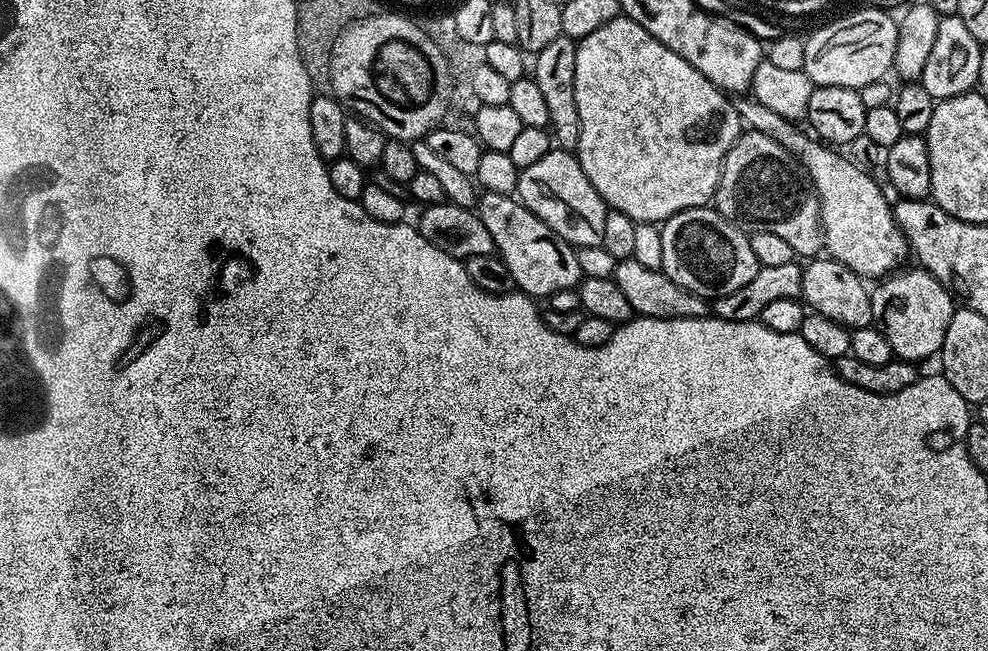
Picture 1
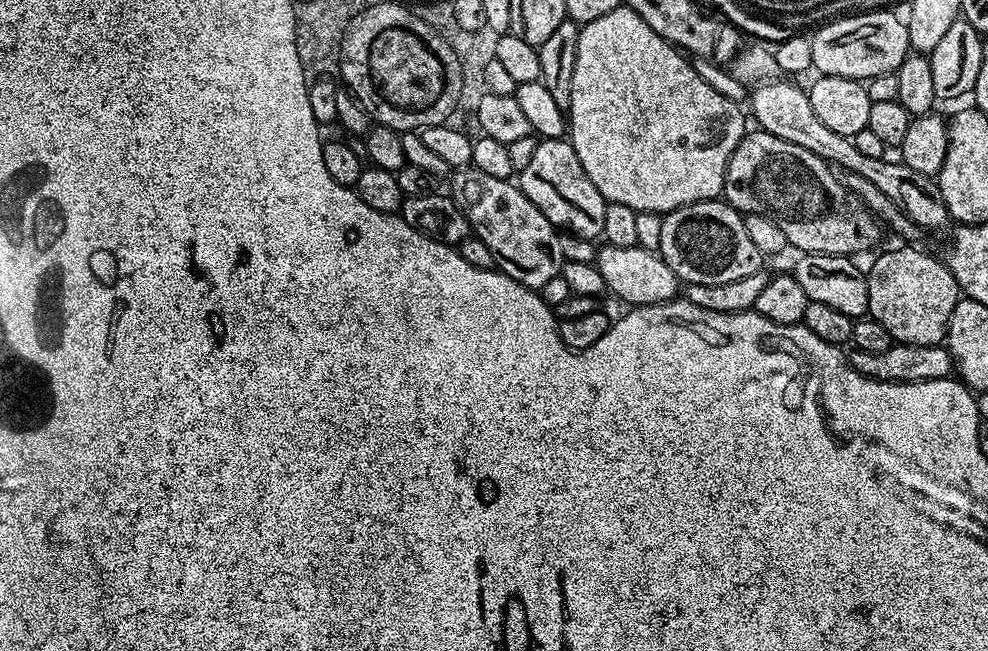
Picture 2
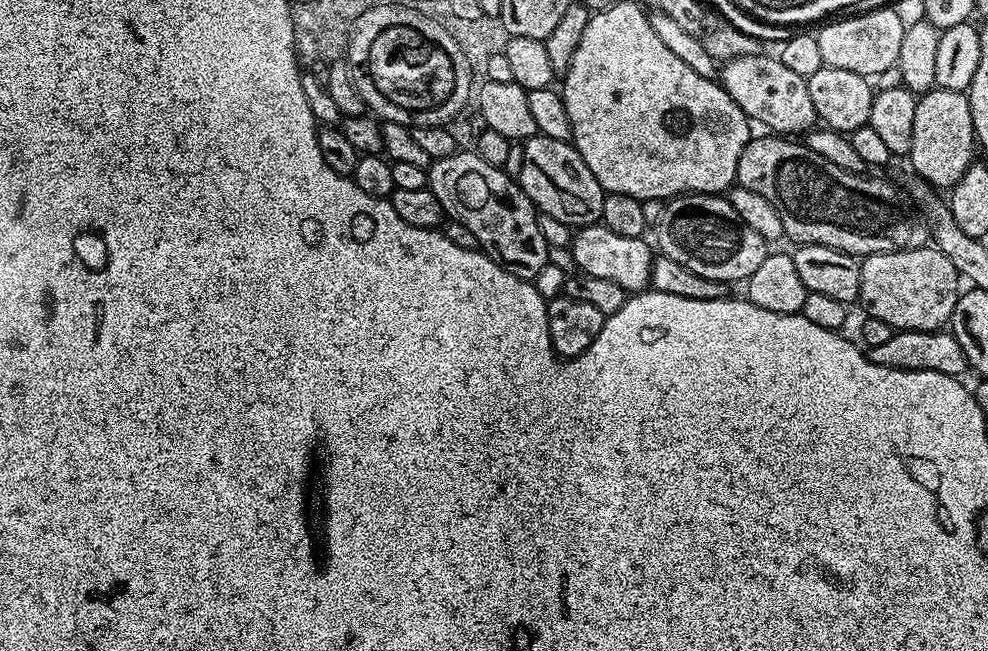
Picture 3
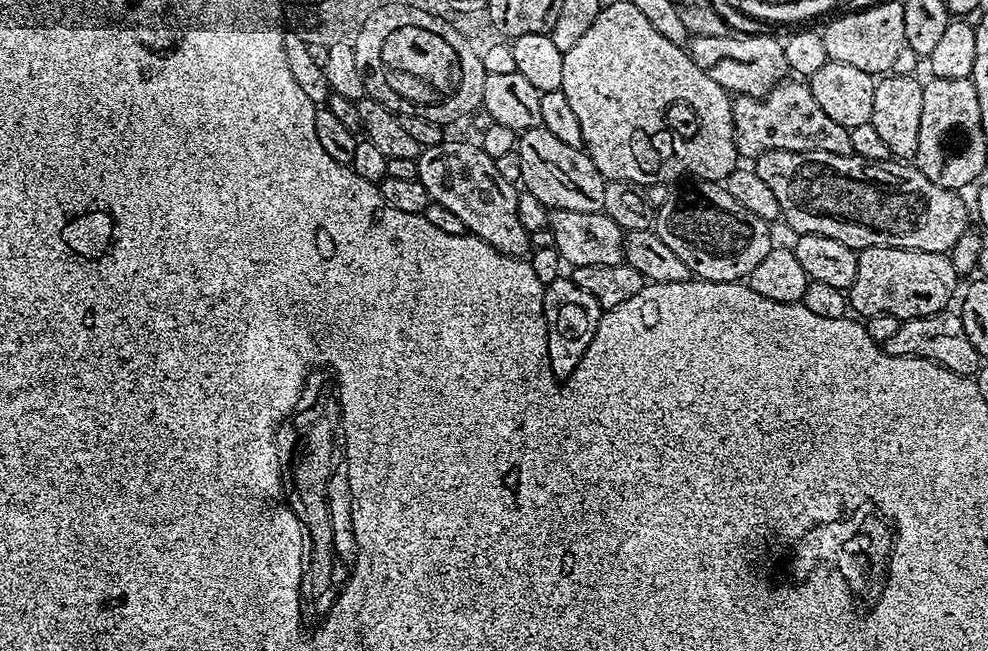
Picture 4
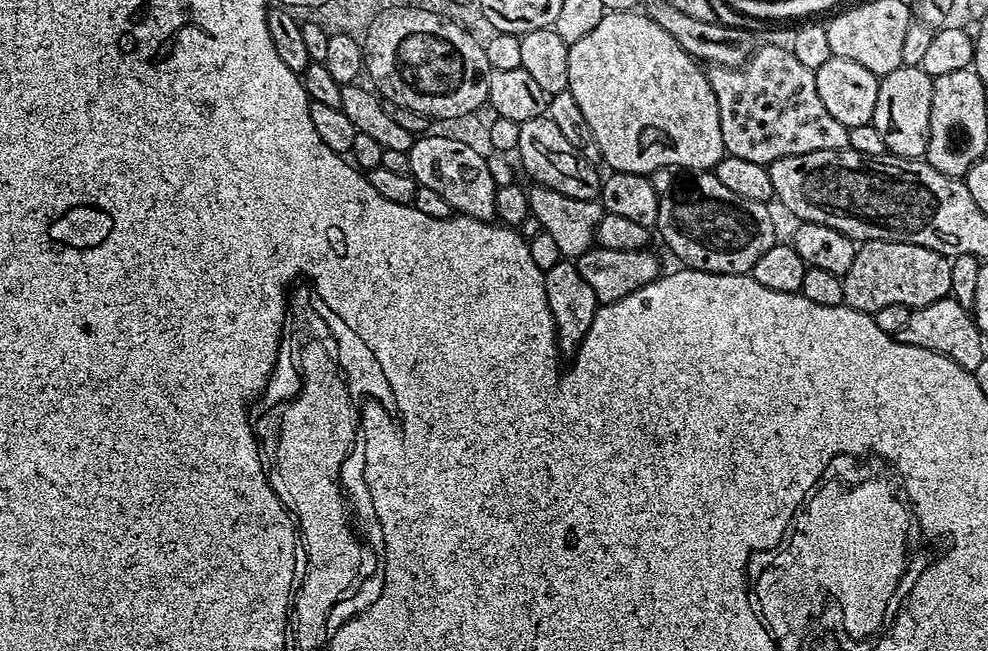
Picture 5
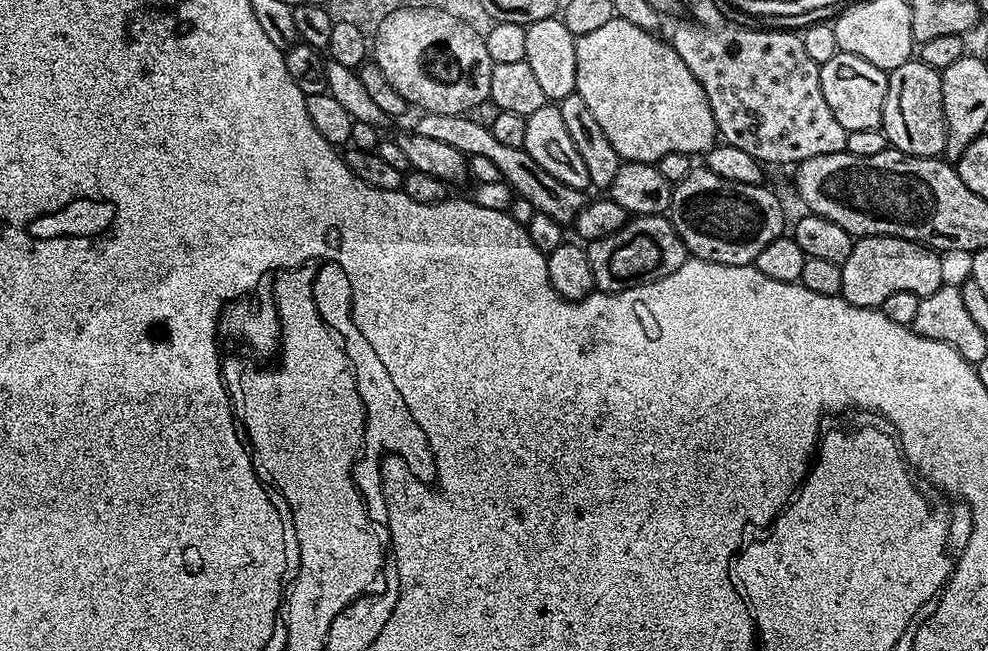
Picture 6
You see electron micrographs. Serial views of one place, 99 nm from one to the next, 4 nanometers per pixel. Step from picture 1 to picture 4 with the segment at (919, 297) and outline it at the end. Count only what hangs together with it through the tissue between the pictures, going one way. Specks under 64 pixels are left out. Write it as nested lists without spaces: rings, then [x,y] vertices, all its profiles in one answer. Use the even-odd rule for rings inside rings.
[[[862,248],[858,252],[858,274],[846,295],[853,313],[867,318],[874,314],[894,314],[894,318],[926,318],[949,307],[958,277],[951,255],[919,252],[913,248]]]

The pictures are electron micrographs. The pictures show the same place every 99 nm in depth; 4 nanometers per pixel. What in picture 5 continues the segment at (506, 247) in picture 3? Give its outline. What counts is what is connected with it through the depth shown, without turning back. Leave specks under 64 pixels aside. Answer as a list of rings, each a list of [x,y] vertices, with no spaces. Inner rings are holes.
[[[424,134],[413,139],[412,149],[408,153],[408,171],[416,179],[417,185],[422,188],[435,190],[450,202],[453,213],[469,216],[475,220],[495,221],[496,217],[496,183],[490,178],[490,166],[485,153],[470,150],[470,146],[463,142],[454,142],[454,138],[442,138],[435,134]]]

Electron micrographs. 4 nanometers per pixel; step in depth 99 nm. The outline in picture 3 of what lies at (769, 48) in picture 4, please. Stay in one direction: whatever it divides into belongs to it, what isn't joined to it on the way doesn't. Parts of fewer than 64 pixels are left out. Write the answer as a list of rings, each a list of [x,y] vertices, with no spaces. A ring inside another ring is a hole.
[[[750,54],[723,61],[718,72],[718,82],[724,87],[726,94],[730,94],[734,102],[738,102],[749,121],[757,125],[765,124],[769,133],[804,134],[817,127],[818,117],[806,77],[794,74],[793,70],[783,64],[779,55]]]

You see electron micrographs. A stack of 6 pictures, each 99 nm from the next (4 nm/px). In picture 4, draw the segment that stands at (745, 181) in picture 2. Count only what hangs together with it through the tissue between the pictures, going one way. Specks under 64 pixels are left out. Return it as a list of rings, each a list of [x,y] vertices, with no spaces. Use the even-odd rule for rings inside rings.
[[[770,150],[755,157],[754,160],[758,178],[762,178],[762,182],[766,182],[766,186],[770,186],[771,192],[778,198],[783,223],[788,223],[793,228],[793,233],[822,234],[826,238],[834,238],[834,242],[842,242],[842,246],[850,246],[857,250],[862,248],[913,248],[919,252],[951,253],[952,247],[958,242],[958,238],[962,238],[962,234],[969,231],[970,228],[970,224],[968,224],[970,208],[969,205],[968,208],[964,205],[964,200],[960,197],[963,195],[957,194],[951,188],[934,186],[934,182],[930,182],[930,178],[926,178],[926,174],[919,172],[911,163],[896,162],[893,165],[893,168],[884,168],[888,166],[874,160],[863,160],[855,154],[843,156],[833,152],[791,152],[790,150]]]

